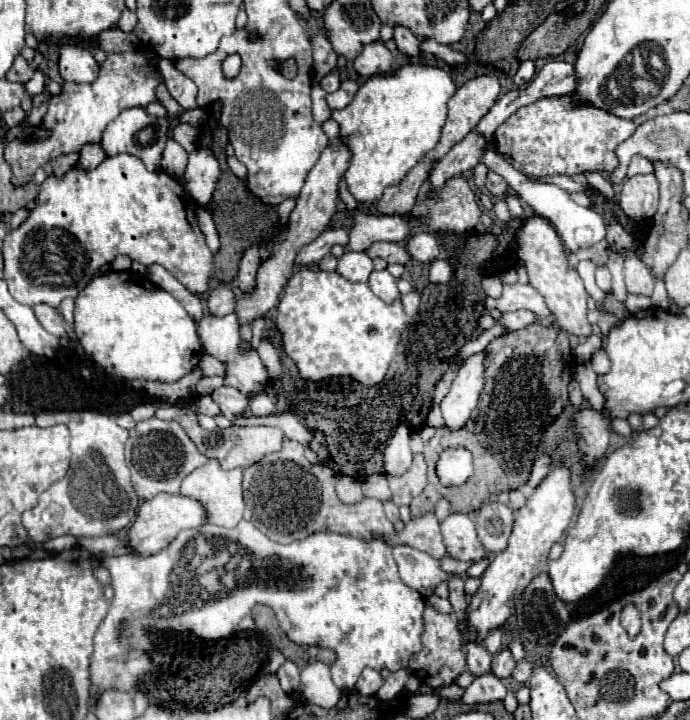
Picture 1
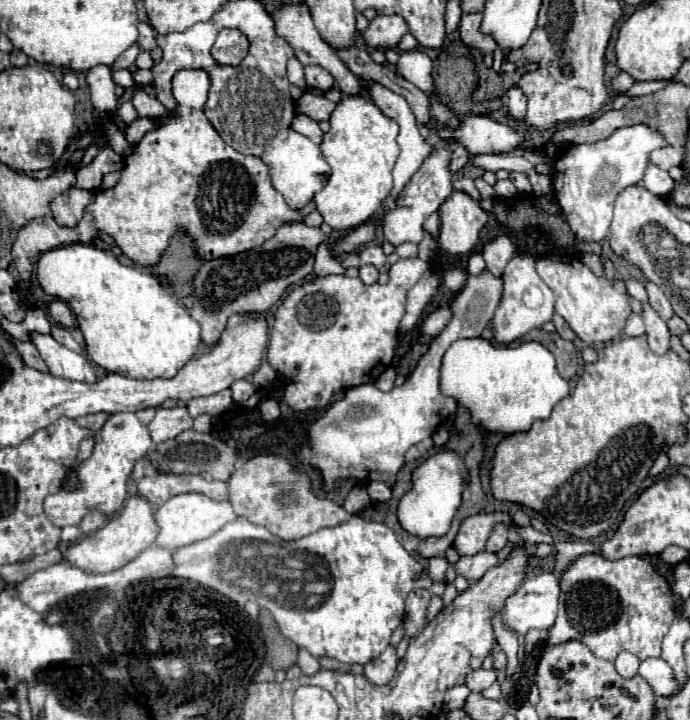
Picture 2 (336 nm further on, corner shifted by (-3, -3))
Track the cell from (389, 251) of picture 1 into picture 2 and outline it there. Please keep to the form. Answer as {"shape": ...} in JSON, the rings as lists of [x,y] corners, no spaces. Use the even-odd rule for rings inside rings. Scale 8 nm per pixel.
{"shape":[[[295,222],[281,226],[275,236],[265,240],[259,248],[203,262],[195,276],[193,308],[189,310],[201,326],[201,340],[205,344],[215,344],[225,330],[227,318],[235,312],[257,314],[267,312],[273,304],[277,304],[287,286],[313,274],[317,248],[325,240],[327,236],[321,228],[309,228],[303,222]]]}

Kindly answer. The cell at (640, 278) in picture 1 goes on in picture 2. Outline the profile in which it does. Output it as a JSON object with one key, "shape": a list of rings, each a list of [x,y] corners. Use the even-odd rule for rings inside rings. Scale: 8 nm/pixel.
{"shape":[[[643,302],[643,322],[645,322],[645,328],[647,328],[647,338],[649,338],[649,348],[655,352],[655,354],[665,354],[667,348],[669,348],[669,330],[667,330],[667,324],[665,320],[659,318],[659,314],[655,314],[655,310],[651,308],[649,302]]]}

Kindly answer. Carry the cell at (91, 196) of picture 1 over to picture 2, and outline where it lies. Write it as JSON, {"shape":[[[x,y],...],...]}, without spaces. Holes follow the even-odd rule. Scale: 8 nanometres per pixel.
{"shape":[[[181,70],[175,74],[173,78],[173,96],[177,100],[175,118],[161,118],[163,126],[143,136],[143,140],[135,146],[135,152],[129,158],[125,158],[125,170],[121,172],[119,182],[109,190],[97,192],[95,202],[87,206],[87,212],[83,214],[77,226],[65,228],[65,226],[59,226],[53,218],[35,218],[27,226],[19,228],[17,240],[13,242],[13,248],[11,248],[13,260],[11,260],[9,270],[17,274],[15,280],[17,280],[21,298],[27,298],[31,290],[31,278],[33,278],[37,256],[65,244],[75,244],[75,242],[95,244],[97,232],[103,232],[115,238],[123,254],[131,258],[135,264],[155,266],[159,258],[163,256],[169,244],[169,238],[177,232],[179,226],[189,226],[189,234],[197,240],[199,256],[203,260],[209,260],[217,256],[253,250],[255,246],[261,246],[265,240],[269,240],[281,224],[301,222],[309,212],[315,210],[313,202],[309,202],[301,210],[289,208],[283,196],[271,186],[267,166],[255,156],[239,154],[237,150],[233,150],[221,140],[221,136],[215,132],[215,128],[203,114],[207,90],[209,90],[209,78],[203,70]]]}

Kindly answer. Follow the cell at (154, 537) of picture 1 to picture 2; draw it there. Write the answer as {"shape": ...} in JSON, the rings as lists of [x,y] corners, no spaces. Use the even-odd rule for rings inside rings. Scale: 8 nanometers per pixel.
{"shape":[[[133,496],[129,498],[129,502],[125,502],[123,510],[119,510],[103,528],[87,534],[81,542],[71,544],[65,552],[65,560],[87,572],[97,572],[97,574],[111,572],[123,568],[141,552],[145,552],[155,542],[155,534],[159,534],[159,526],[155,526],[153,508],[145,498]]]}

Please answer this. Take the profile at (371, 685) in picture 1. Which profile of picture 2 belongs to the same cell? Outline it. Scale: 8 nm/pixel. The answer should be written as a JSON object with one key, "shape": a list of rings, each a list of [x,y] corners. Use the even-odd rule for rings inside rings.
{"shape":[[[387,646],[387,650],[383,654],[379,654],[379,658],[375,658],[375,660],[365,664],[365,678],[371,684],[383,686],[383,684],[391,682],[391,678],[395,676],[395,668],[397,668],[395,648]]]}

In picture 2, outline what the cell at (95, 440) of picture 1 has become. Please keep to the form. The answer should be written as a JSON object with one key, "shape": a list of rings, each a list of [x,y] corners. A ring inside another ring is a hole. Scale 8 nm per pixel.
{"shape":[[[151,408],[109,416],[109,420],[101,428],[91,456],[75,466],[79,488],[61,488],[59,492],[49,494],[43,502],[45,514],[55,526],[77,526],[89,512],[111,514],[119,510],[119,506],[123,506],[127,498],[127,480],[131,476],[135,460],[143,458],[153,448],[153,440],[147,430],[153,416],[155,412]]]}

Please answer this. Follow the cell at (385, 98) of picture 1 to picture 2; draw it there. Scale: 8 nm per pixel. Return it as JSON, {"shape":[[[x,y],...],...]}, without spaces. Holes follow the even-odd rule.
{"shape":[[[367,94],[345,96],[333,110],[329,124],[331,130],[323,136],[319,148],[331,166],[331,174],[313,202],[331,228],[349,230],[371,220],[379,212],[379,206],[383,206],[387,194],[391,194],[391,170],[399,156],[399,126],[395,126]]]}

